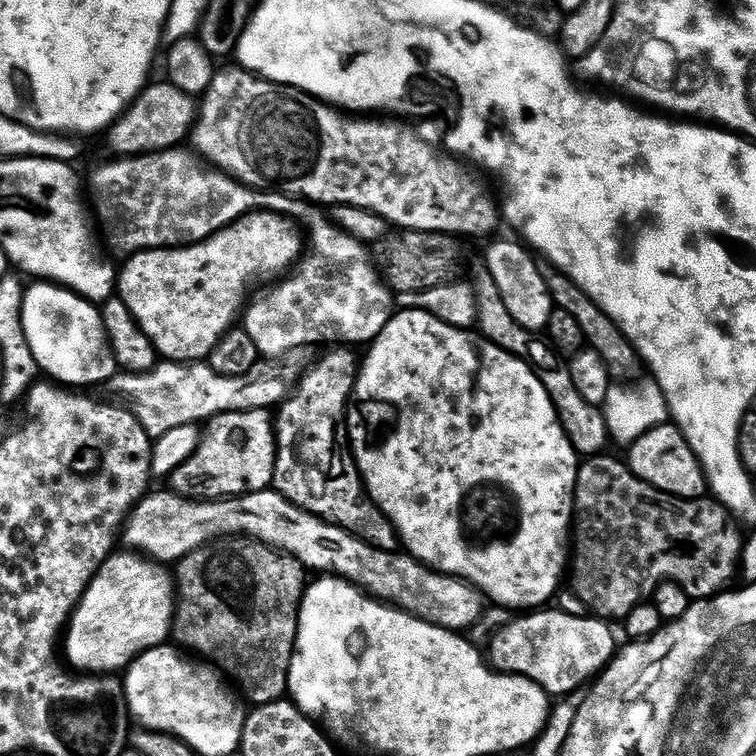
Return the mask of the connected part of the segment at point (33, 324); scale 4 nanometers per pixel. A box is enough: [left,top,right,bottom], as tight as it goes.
[22,282,118,390]

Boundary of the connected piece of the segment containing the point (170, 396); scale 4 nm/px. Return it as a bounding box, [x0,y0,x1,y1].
[123,361,240,439]

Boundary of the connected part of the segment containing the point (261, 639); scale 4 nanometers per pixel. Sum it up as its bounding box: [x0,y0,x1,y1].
[172,538,306,705]

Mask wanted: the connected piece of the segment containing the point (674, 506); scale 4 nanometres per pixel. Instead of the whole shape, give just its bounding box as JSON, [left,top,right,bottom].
[570,454,746,622]

